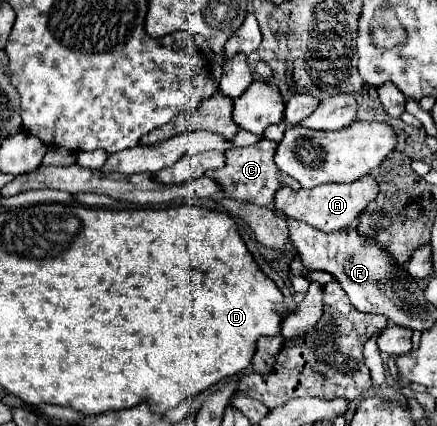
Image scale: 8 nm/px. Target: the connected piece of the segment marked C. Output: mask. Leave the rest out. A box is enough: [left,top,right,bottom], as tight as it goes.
[208,139,300,207]

